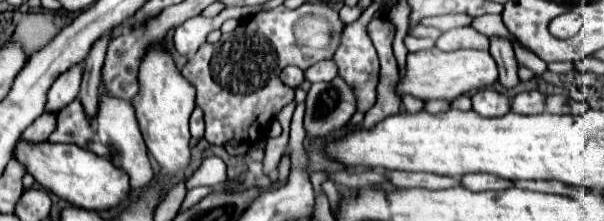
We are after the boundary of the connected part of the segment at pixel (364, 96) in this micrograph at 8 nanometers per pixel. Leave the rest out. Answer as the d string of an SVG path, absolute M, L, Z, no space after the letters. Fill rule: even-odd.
M356 20L344 28L342 44L336 50L334 60L338 64L338 76L356 88L358 110L368 112L376 102L380 64L362 20Z

